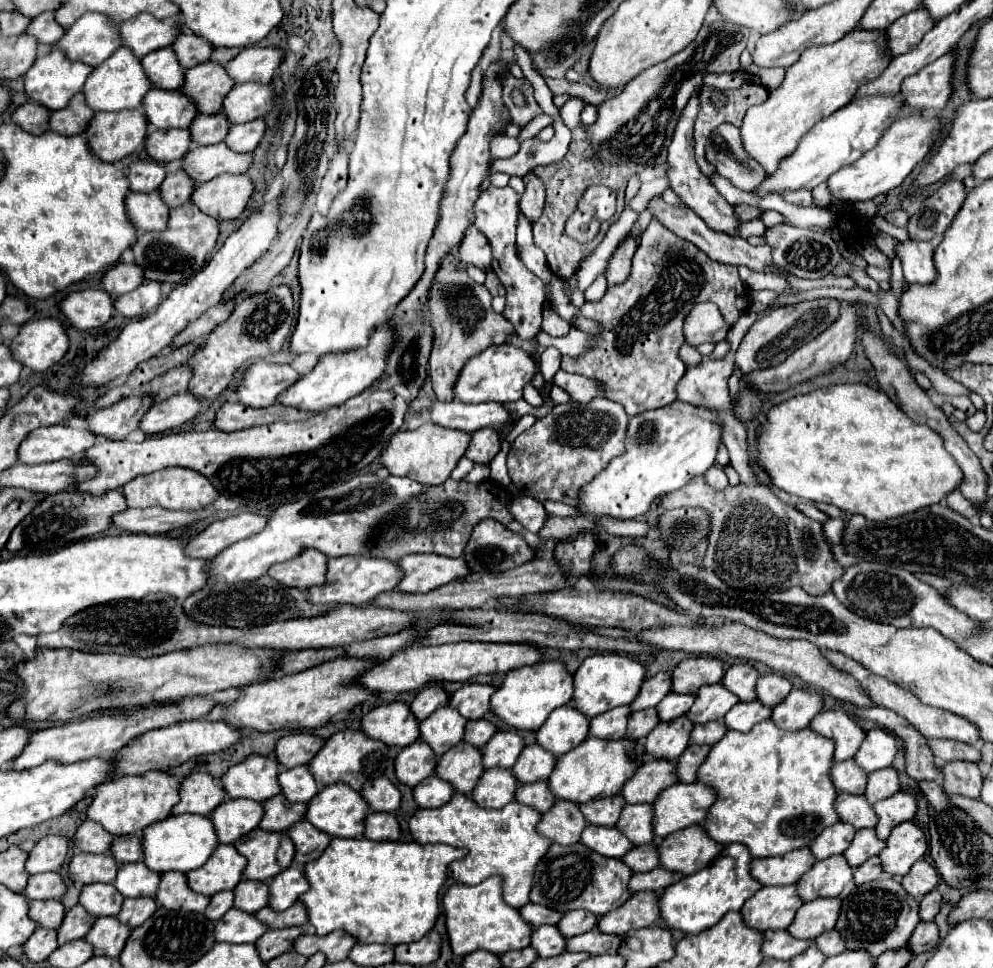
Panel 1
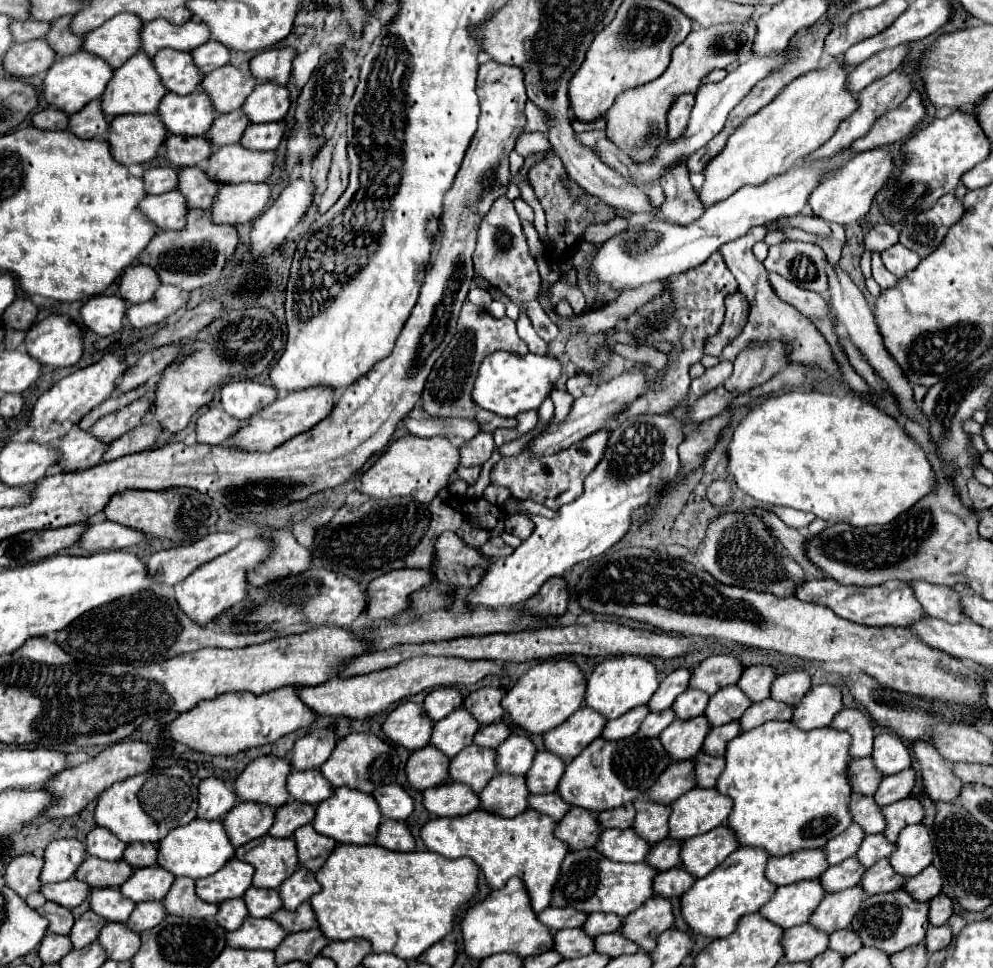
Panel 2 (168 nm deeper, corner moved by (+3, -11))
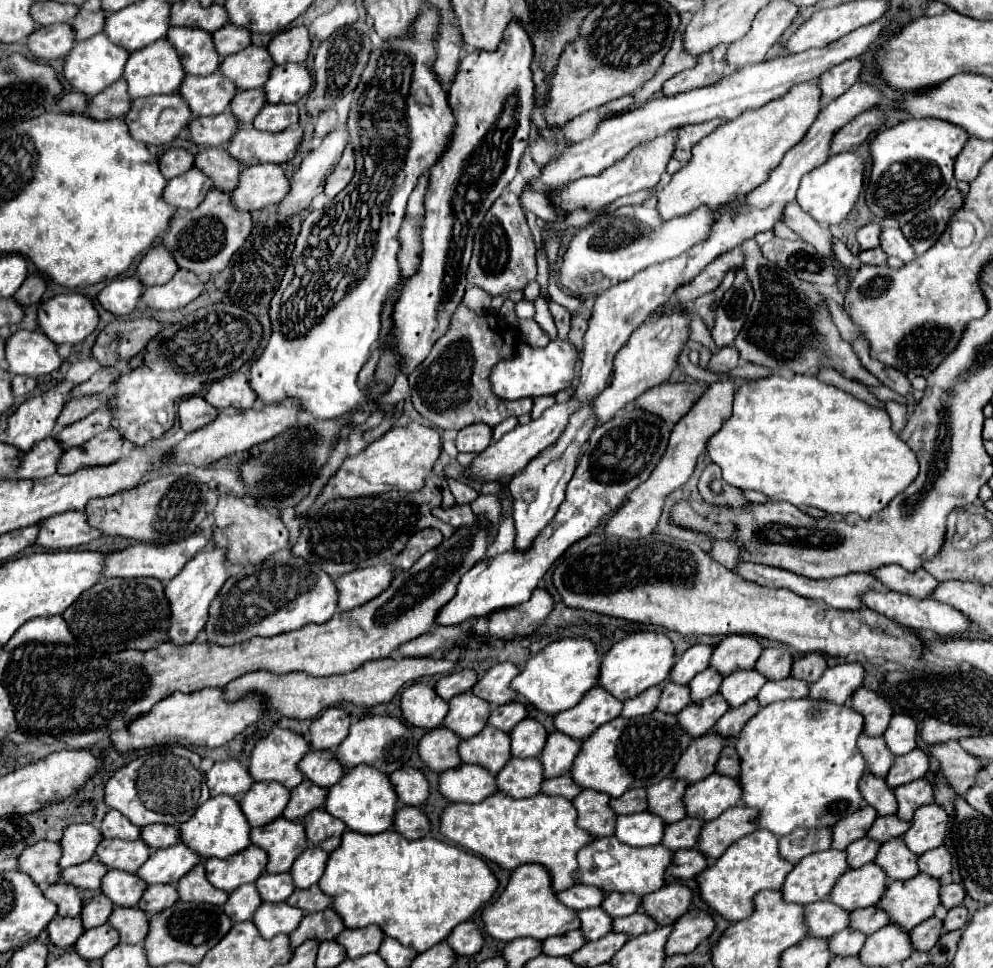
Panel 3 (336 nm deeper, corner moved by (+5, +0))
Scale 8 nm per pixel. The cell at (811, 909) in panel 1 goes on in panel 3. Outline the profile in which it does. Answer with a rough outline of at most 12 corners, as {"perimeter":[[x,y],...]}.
{"perimeter":[[876,862],[842,874],[830,900],[846,910],[880,902],[886,872]]}

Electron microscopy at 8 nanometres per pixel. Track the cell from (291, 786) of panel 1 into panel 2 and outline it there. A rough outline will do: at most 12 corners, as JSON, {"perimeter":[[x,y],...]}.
{"perimeter":[[320,769],[292,771],[292,799],[318,805],[332,795]]}

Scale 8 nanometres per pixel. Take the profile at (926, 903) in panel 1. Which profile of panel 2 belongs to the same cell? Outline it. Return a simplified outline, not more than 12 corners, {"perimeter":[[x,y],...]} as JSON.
{"perimeter":[[952,899],[930,901],[930,925],[944,925],[952,915]]}

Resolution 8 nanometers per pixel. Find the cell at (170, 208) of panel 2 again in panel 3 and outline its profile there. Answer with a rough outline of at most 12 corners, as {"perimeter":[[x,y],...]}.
{"perimeter":[[198,168],[168,182],[164,198],[194,210],[212,188]]}

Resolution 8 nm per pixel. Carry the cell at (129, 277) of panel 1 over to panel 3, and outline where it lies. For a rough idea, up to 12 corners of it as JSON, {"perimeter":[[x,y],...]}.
{"perimeter":[[158,244],[138,264],[146,286],[166,284],[178,264],[164,244]]}

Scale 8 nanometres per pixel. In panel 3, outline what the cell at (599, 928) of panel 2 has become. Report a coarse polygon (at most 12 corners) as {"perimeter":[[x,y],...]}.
{"perimeter":[[608,894],[602,908],[612,916],[630,916],[642,906],[636,894]]}

